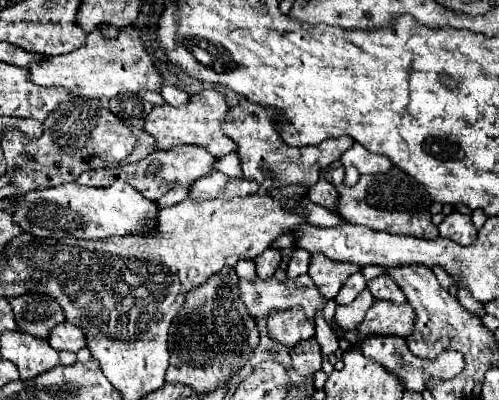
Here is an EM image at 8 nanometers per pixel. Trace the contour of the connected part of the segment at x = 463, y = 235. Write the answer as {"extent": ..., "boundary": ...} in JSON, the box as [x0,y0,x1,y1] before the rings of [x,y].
{"extent":[439,211,477,245],"boundary":[[[453,211],[443,219],[443,223],[439,225],[439,231],[441,231],[441,237],[447,237],[459,245],[473,245],[477,239],[477,229],[473,227],[471,217],[457,211]]]}

